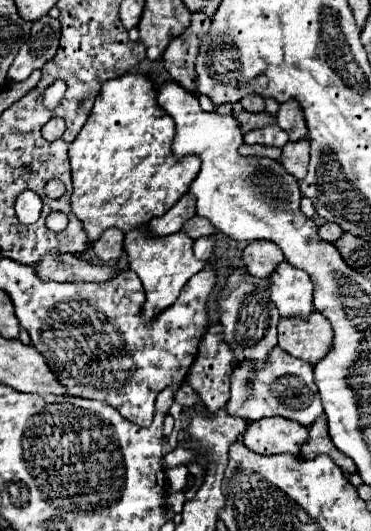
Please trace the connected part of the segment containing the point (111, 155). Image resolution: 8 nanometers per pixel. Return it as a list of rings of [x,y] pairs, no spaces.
[[[141,72],[107,80],[79,136],[69,146],[73,172],[73,214],[83,222],[89,242],[107,228],[129,232],[151,218],[163,216],[191,186],[201,170],[199,156],[177,160],[171,144],[173,118],[157,104],[153,82]]]

